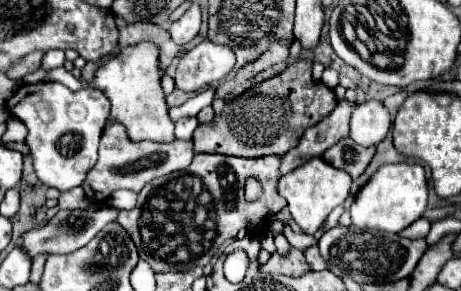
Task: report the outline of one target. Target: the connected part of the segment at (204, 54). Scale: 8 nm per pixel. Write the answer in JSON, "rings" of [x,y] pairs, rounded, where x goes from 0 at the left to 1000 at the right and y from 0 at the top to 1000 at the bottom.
{"rings":[[[443,137],[395,186],[382,234],[382,302],[399,316],[425,316],[495,261],[495,247],[508,234],[508,213],[512,199],[499,158]]]}

